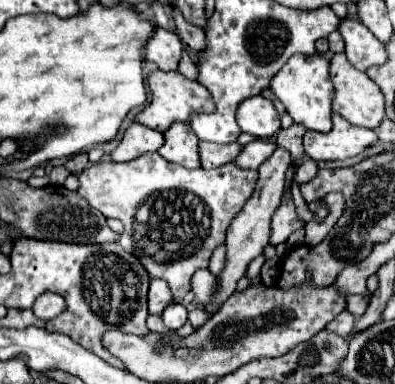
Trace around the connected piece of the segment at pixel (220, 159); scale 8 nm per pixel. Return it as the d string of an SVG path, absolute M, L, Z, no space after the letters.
M199 142L199 158L203 168L217 168L221 164L231 162L241 152L237 142L231 144L213 144L213 142Z

